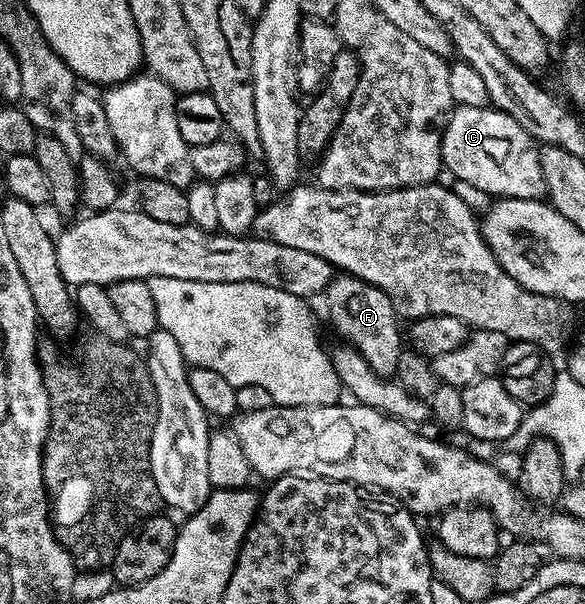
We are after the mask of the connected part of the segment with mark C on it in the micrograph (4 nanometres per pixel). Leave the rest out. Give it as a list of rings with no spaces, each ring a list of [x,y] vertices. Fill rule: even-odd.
[[[458,106],[443,128],[443,167],[451,176],[483,190],[488,198],[538,200],[546,197],[540,145],[509,114],[494,106]]]

